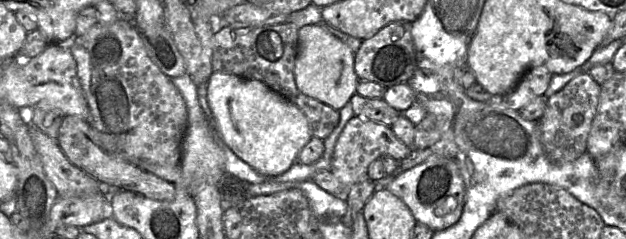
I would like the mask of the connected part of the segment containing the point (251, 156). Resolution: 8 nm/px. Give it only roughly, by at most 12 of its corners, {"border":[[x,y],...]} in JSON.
{"border":[[213,72],[225,144],[262,175],[312,138],[303,112],[260,81]]}

